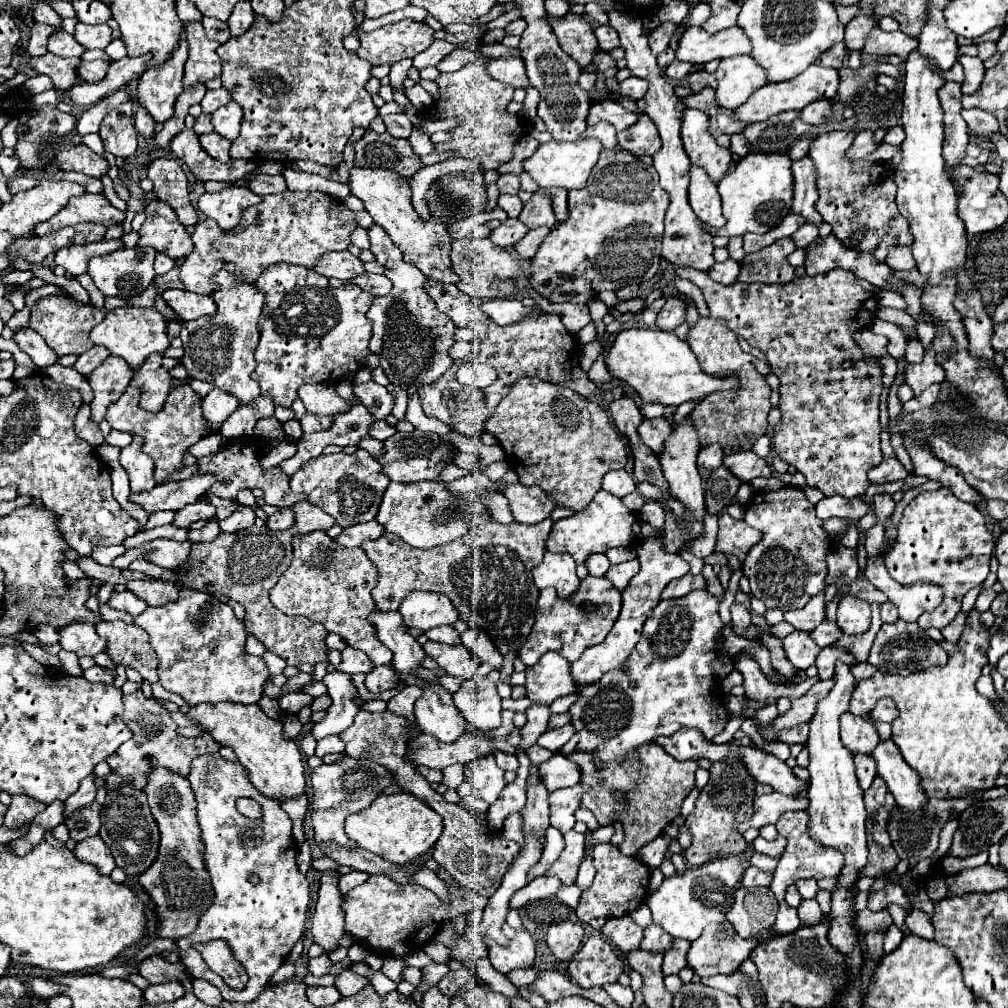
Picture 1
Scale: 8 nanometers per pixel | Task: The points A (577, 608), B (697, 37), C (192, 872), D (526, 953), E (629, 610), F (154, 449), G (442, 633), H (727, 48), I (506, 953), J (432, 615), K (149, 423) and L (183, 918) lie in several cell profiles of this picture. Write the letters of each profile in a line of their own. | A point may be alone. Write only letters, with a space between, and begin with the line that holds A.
A
B H
C L
D I
E
F K
G
J

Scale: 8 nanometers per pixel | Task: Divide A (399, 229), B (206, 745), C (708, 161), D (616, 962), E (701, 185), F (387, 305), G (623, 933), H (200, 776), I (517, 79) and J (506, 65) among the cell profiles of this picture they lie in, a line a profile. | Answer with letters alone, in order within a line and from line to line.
A
B
C
D
E
F
G
H
I J

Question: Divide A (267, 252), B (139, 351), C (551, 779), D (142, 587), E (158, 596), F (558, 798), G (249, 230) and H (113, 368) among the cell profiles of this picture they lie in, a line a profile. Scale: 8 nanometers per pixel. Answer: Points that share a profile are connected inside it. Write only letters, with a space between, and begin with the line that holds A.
A G
B
C
D E
F
H

